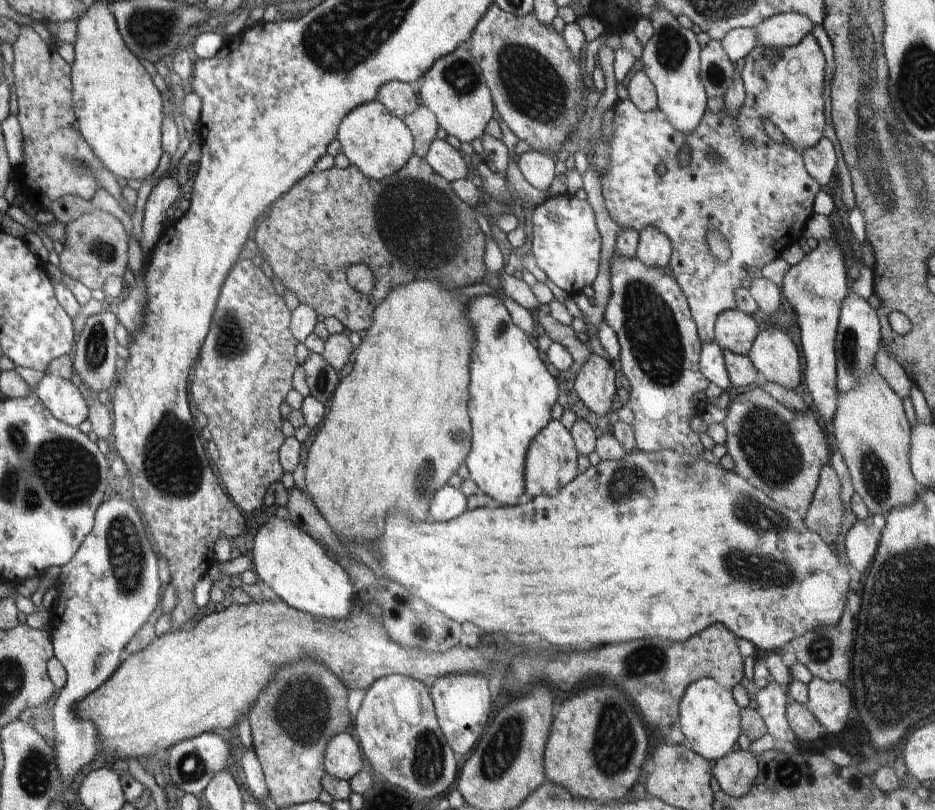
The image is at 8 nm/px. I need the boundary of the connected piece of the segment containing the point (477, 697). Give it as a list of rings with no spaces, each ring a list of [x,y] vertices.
[[[453,674],[435,678],[429,688],[438,724],[459,759],[474,748],[487,727],[491,696],[489,684],[490,679],[480,674]]]

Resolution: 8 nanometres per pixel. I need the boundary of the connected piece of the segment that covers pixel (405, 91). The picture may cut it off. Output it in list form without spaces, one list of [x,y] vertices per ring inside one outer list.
[[[390,81],[378,89],[376,101],[380,101],[395,117],[403,119],[420,105],[418,94],[402,81]]]

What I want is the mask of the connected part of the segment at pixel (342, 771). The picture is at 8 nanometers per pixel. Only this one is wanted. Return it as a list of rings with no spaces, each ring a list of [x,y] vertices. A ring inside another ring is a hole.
[[[346,731],[328,741],[323,763],[328,774],[345,781],[364,769],[360,746]]]

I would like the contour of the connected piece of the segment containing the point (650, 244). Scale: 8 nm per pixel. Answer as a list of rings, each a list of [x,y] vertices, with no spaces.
[[[654,227],[643,228],[639,232],[636,257],[649,267],[665,267],[672,254],[670,239]]]

